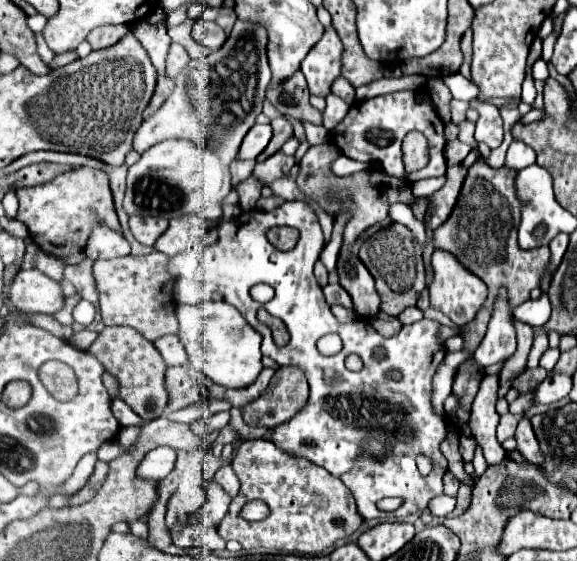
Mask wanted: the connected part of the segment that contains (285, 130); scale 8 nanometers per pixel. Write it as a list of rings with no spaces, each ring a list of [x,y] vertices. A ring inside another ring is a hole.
[[[280,116],[280,118],[272,120],[272,130],[274,130],[272,140],[270,140],[270,144],[268,144],[264,151],[256,158],[258,163],[270,158],[274,152],[278,152],[278,150],[282,148],[282,144],[292,136],[292,124],[288,122],[286,116]]]

